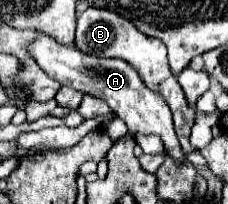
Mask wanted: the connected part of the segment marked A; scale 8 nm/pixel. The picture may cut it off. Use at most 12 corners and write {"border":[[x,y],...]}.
{"border":[[49,35],[29,51],[61,85],[103,99],[135,133],[185,159],[171,109],[127,61]]}

